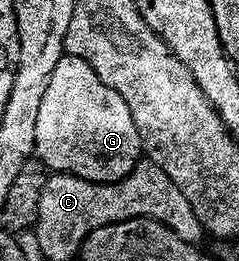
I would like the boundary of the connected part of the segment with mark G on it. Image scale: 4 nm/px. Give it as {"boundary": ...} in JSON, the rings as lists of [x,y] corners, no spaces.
{"boundary":[[[70,55],[60,56],[51,72],[45,99],[41,99],[41,111],[37,111],[34,152],[46,163],[48,170],[76,173],[103,185],[120,185],[122,181],[130,181],[149,161],[147,140],[129,103],[104,85],[79,57]]]}

